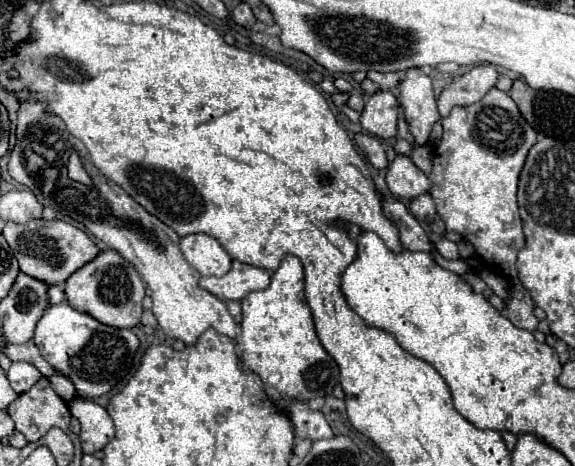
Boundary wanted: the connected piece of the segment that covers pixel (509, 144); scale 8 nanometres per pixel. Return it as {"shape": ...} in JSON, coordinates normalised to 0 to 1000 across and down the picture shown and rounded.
{"shape":[[[856,189],[821,227],[793,227],[779,253],[769,253],[769,270],[772,288],[755,326],[751,408],[744,412],[758,433],[758,455],[772,472],[776,494],[797,498],[810,519],[821,519],[845,567],[887,597],[887,635],[877,644],[880,657],[870,674],[897,704],[929,712],[936,700],[929,678],[932,652],[908,614],[894,562],[915,524],[897,433],[901,378],[922,318],[932,309],[932,283],[901,240],[894,215],[866,189]]]}

